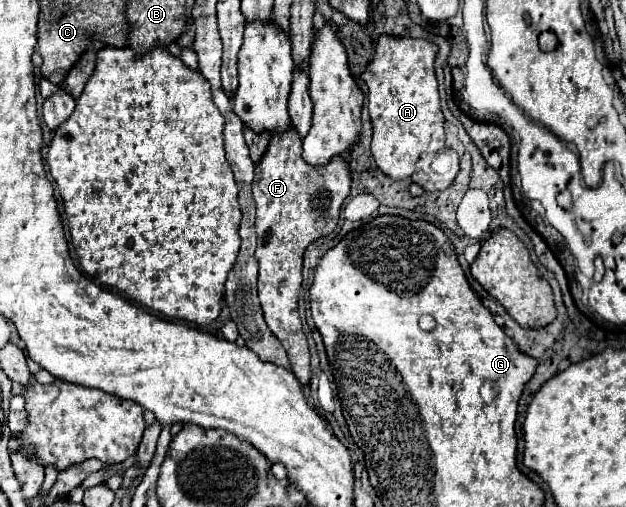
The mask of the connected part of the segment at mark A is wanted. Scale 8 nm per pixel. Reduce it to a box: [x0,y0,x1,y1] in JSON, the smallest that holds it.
[361,35,445,181]

